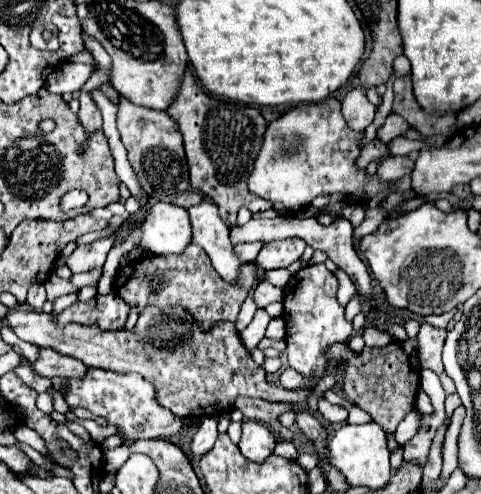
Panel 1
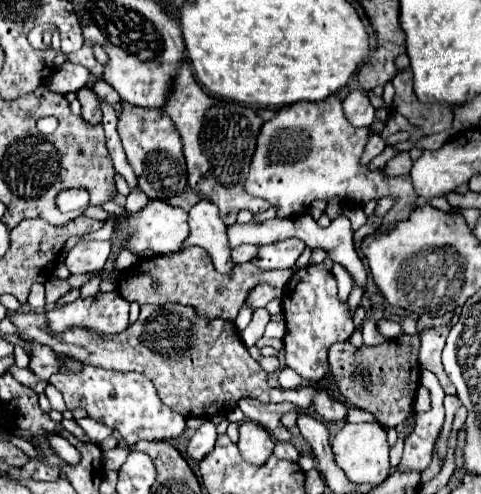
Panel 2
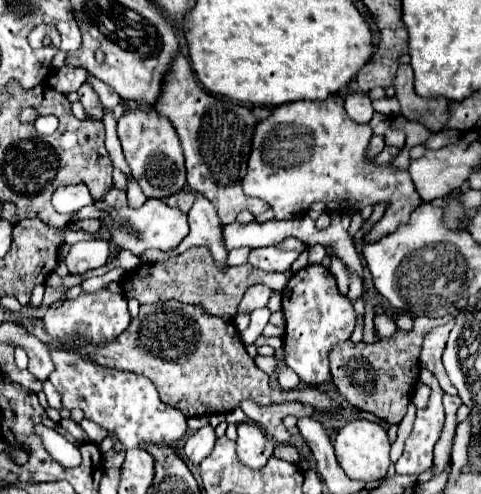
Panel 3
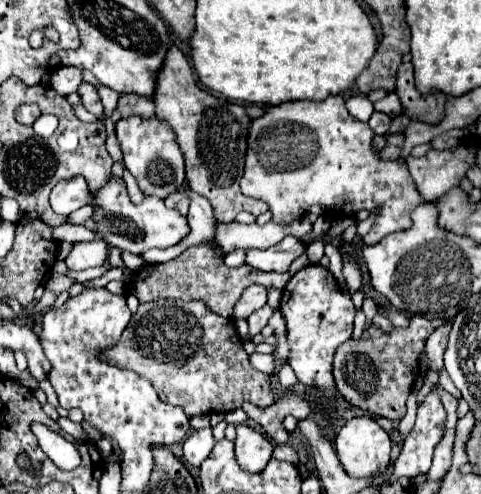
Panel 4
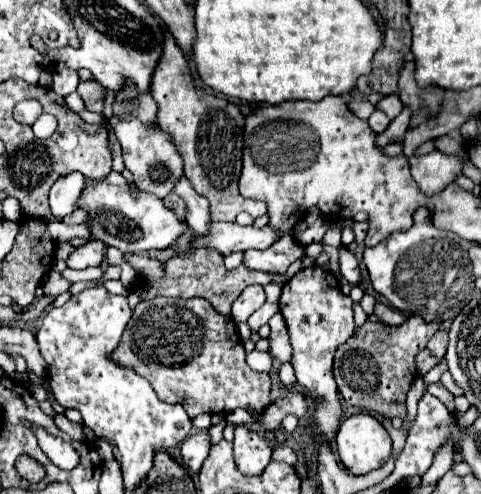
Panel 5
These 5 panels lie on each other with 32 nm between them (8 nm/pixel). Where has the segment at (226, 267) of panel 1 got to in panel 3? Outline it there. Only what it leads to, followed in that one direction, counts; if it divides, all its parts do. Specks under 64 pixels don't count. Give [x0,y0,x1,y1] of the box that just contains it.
[141,194,228,268]

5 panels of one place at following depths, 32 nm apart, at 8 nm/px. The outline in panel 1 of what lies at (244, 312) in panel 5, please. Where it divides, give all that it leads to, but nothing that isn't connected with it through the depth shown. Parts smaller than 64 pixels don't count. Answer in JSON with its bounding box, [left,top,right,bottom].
[254,282,284,308]

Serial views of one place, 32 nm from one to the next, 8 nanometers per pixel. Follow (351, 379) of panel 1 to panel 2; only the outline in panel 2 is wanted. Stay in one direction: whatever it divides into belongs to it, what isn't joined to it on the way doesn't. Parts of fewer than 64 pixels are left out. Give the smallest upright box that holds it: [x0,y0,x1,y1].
[328,316,446,426]

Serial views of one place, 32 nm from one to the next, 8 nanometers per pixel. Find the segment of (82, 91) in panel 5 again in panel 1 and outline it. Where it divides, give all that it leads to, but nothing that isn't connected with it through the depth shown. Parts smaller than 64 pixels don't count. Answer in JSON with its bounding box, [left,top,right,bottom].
[78,92,102,132]

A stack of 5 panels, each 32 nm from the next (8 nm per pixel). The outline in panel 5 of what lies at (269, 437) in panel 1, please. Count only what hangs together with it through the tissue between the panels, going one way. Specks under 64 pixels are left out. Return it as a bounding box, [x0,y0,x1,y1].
[234,426,272,476]

